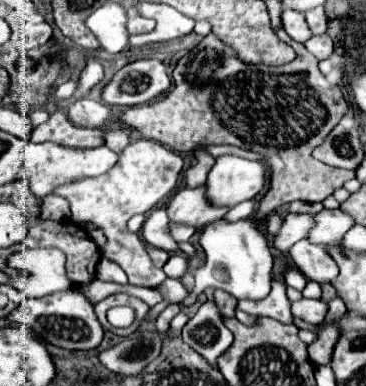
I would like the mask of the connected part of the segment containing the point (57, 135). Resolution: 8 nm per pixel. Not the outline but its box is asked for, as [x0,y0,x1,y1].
[33,112,105,148]

